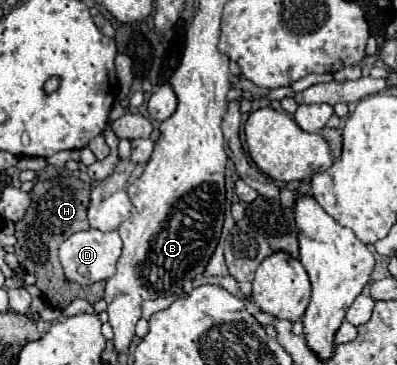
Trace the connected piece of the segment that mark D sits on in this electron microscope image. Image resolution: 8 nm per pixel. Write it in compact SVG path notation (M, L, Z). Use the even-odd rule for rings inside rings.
M87 229L71 235L61 247L59 247L59 259L65 271L65 277L69 281L75 281L79 285L93 285L97 281L107 281L115 273L115 263L121 255L121 237L117 231L97 231L97 229Z

